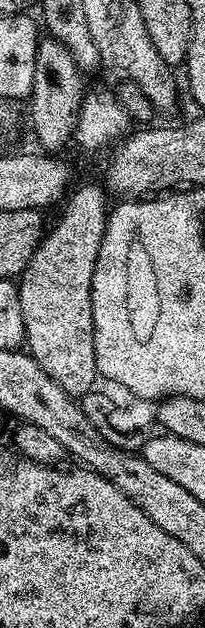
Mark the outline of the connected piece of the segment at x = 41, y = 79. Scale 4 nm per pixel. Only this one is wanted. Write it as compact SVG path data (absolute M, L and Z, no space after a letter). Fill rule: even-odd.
M49 35L41 38L36 53L36 72L33 74L33 89L28 103L30 105L30 121L35 137L46 151L57 151L73 138L74 129L82 107L82 96L85 88L80 71L72 55Z

